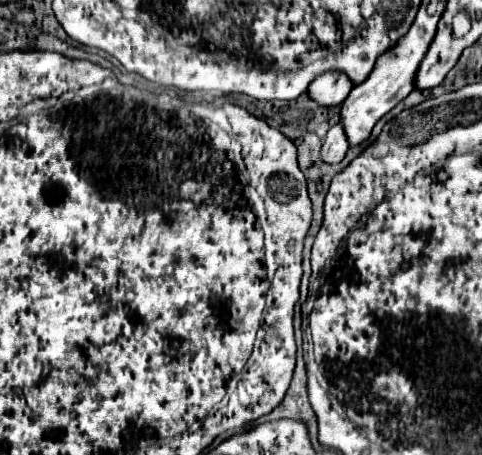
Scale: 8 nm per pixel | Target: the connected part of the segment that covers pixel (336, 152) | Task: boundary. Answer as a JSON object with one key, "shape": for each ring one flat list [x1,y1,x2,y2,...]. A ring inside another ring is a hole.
{"shape":[[334,125,328,133,326,133,326,139,322,143,322,149,320,149,320,159,324,163,340,163,344,159,348,151,348,141,344,137,344,129,342,125]]}

